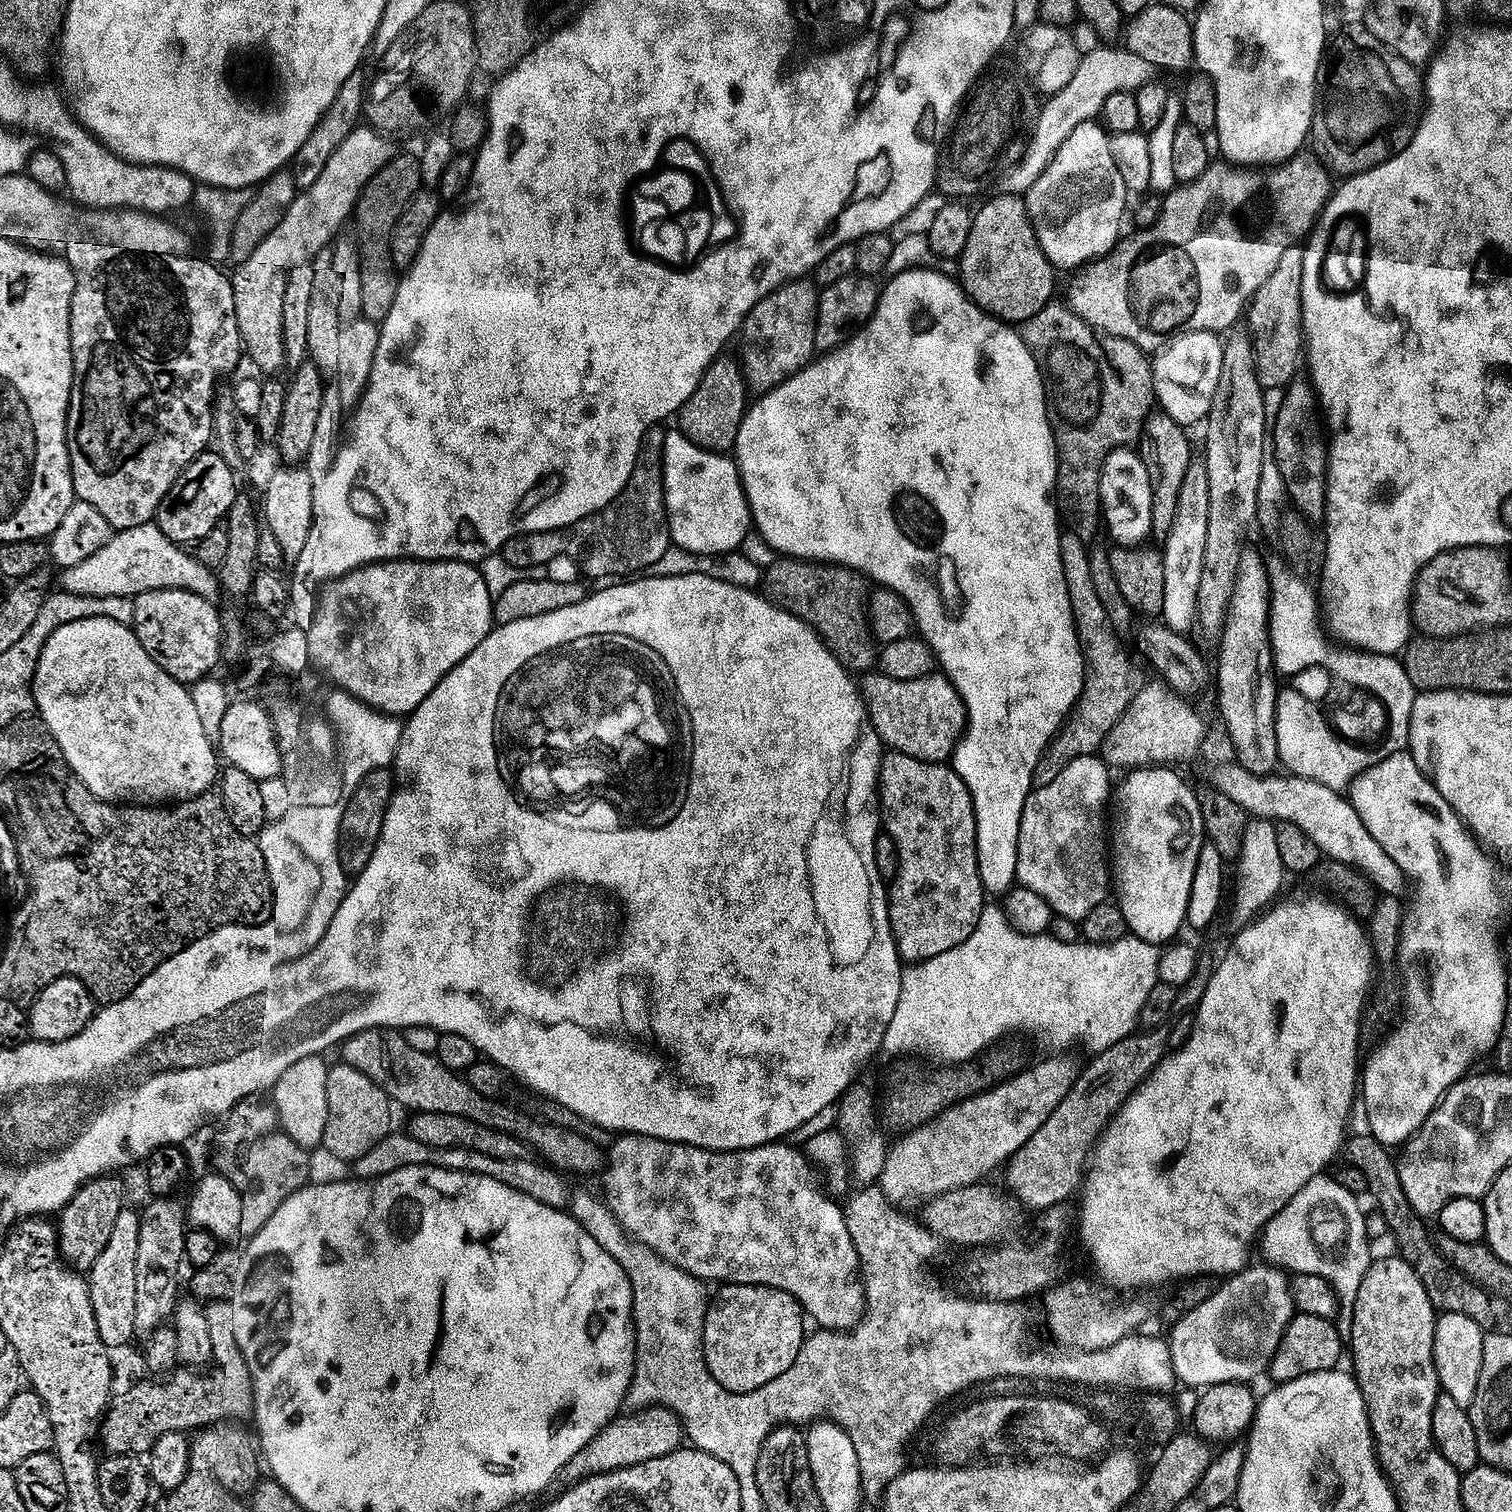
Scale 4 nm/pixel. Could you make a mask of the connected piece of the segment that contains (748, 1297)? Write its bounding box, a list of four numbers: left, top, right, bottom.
[704,1284,806,1392]

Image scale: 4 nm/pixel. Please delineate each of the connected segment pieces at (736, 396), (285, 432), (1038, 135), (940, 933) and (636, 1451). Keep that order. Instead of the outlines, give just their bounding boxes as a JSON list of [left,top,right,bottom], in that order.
[[682,359,750,454],[276,324,325,468],[1007,46,1154,197],[878,751,986,966],[550,1408,686,1486]]

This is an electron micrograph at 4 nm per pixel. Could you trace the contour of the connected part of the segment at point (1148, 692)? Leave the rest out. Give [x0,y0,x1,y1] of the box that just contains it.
[1102,683,1206,768]

